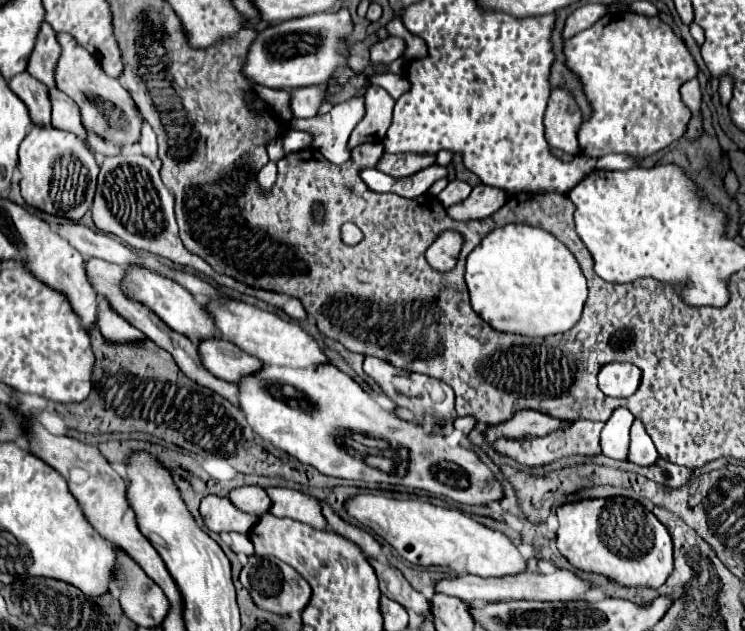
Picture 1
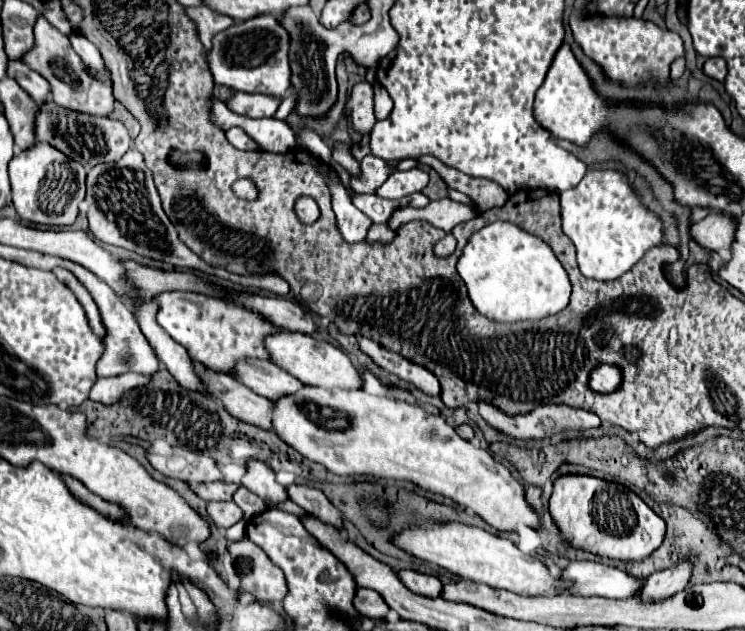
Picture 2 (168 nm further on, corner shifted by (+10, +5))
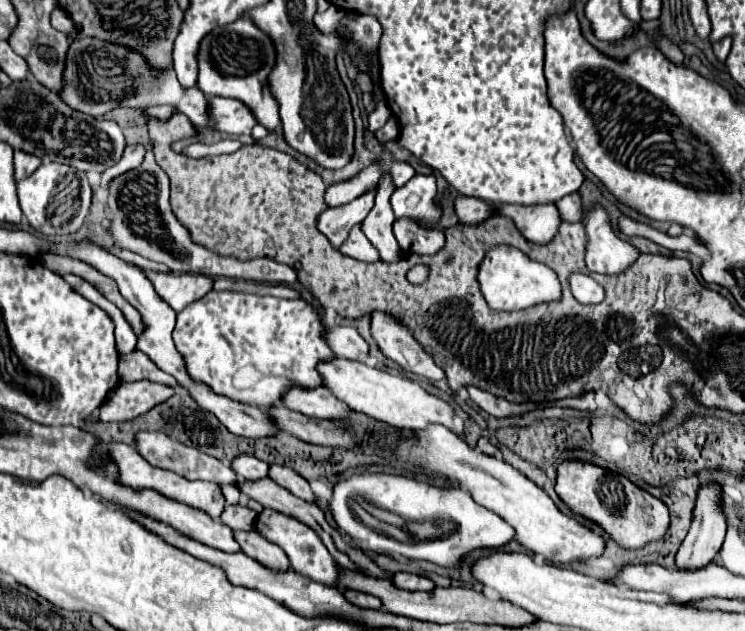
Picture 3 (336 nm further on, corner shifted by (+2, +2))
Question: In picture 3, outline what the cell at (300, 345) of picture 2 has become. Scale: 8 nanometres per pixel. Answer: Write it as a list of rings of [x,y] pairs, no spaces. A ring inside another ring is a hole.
[[[334,359],[330,363],[322,363],[320,371],[326,381],[324,385],[350,409],[366,417],[384,421],[396,429],[412,429],[412,431],[422,431],[434,423],[440,423],[446,425],[446,429],[450,429],[452,433],[458,433],[454,427],[454,409],[450,407],[450,403],[426,393],[416,381],[410,381],[402,375],[390,375],[374,367],[366,367],[350,359]]]

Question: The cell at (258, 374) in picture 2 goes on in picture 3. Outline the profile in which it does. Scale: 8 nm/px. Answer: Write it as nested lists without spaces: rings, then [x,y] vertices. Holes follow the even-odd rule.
[[[316,387],[316,389],[290,389],[282,403],[288,409],[304,413],[316,419],[344,419],[350,417],[350,409],[344,401],[338,401],[330,389]]]

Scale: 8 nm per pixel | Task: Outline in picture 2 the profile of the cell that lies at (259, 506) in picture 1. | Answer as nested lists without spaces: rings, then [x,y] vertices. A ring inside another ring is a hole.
[[[208,482],[208,484],[190,484],[190,486],[206,502],[210,502],[210,500],[228,502],[228,500],[232,500],[234,492],[240,488],[240,484],[228,484],[228,482]]]

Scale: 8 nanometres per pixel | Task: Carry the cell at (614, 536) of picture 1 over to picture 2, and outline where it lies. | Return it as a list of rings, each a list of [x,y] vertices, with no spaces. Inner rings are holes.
[[[594,476],[558,478],[550,496],[550,516],[572,548],[614,560],[648,558],[664,542],[666,534],[664,520],[640,496],[622,484]]]

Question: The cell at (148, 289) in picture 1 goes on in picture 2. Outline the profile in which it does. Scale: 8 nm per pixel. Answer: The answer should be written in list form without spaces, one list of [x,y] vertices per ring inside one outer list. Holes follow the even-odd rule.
[[[162,292],[154,300],[158,302],[156,322],[188,350],[192,360],[216,372],[230,372],[240,358],[268,358],[262,340],[278,328],[260,314],[252,314],[240,304],[196,292]]]

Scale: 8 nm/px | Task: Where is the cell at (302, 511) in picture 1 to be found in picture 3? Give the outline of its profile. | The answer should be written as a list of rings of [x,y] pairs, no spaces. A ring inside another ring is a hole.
[[[238,455],[232,459],[230,467],[234,469],[234,473],[238,473],[238,477],[248,479],[248,481],[256,481],[256,479],[264,479],[268,477],[268,463],[252,457],[252,455]]]

